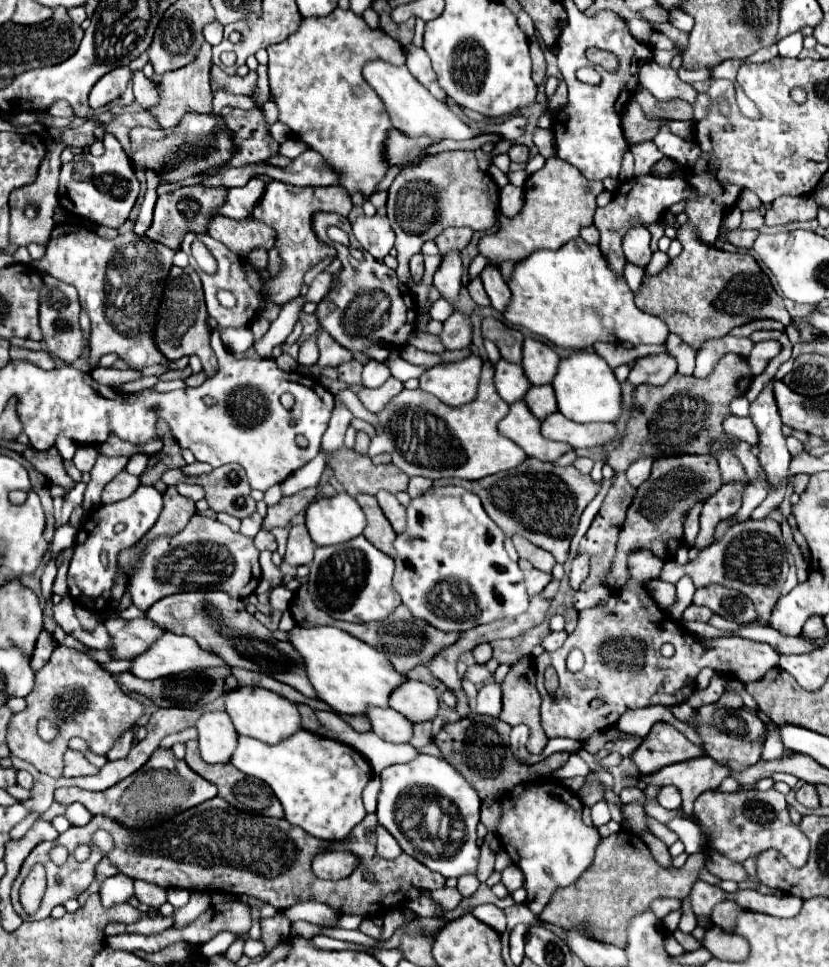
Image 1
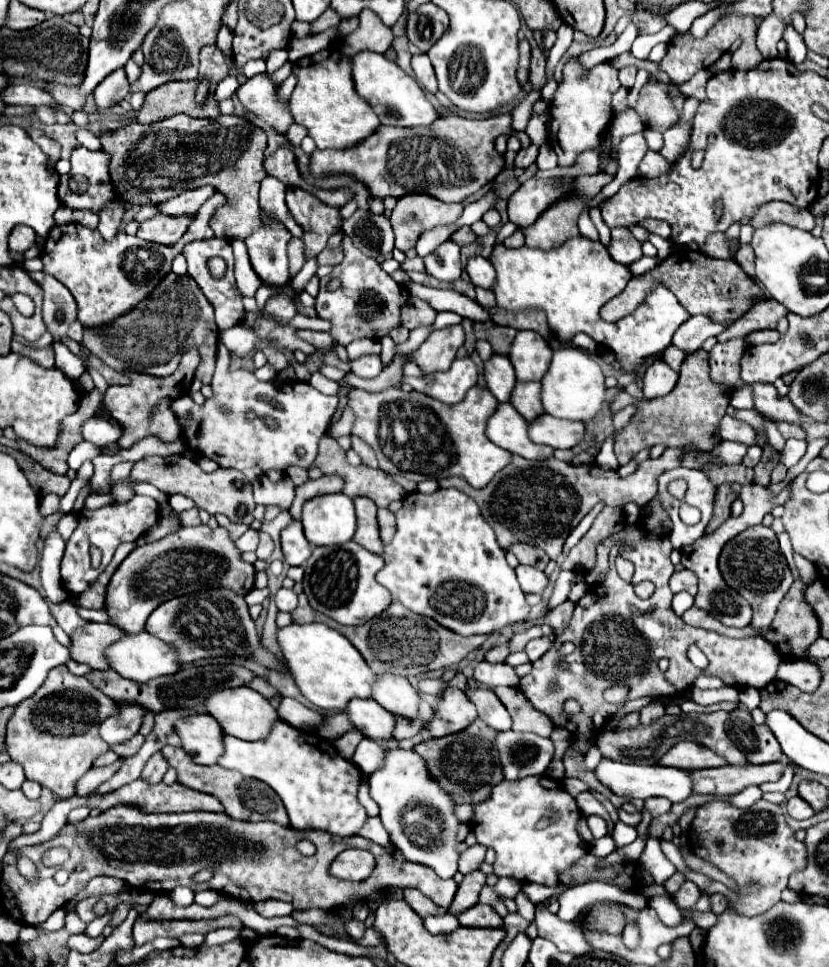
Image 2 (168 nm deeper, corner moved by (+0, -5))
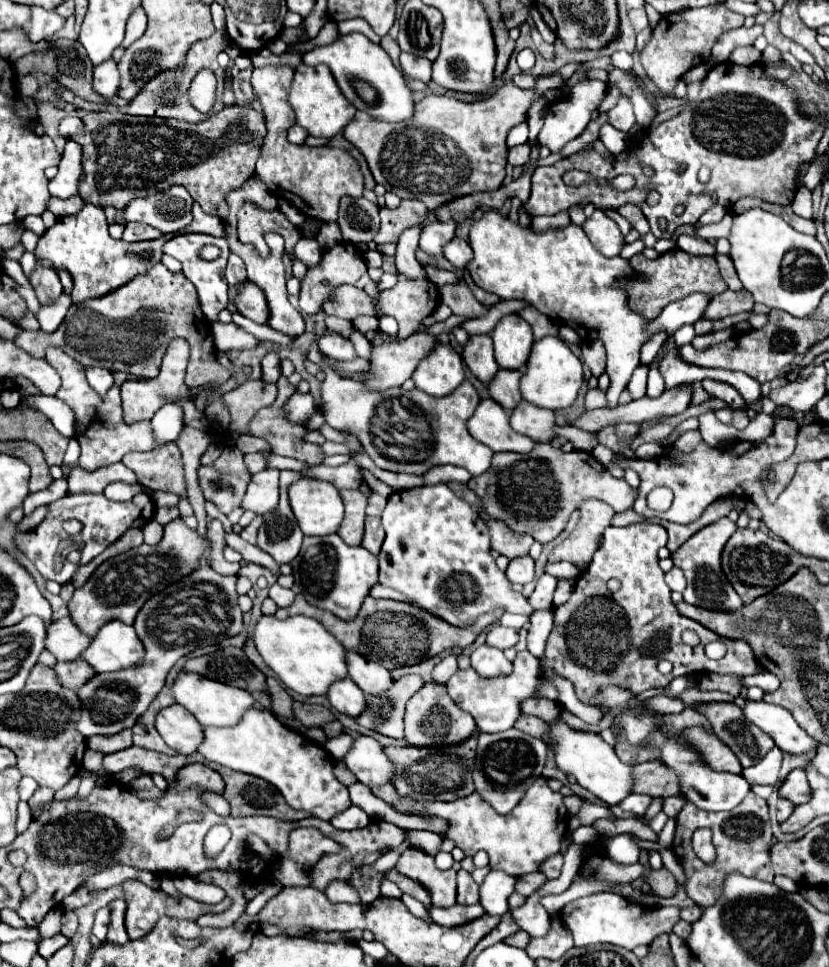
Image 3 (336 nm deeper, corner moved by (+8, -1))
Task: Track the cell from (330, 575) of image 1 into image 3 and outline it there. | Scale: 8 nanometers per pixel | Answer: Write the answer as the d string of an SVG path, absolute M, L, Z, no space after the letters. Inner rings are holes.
M305 536L299 556L291 562L295 584L311 606L327 610L337 618L351 622L377 584L377 556L363 546L347 546L341 536Z

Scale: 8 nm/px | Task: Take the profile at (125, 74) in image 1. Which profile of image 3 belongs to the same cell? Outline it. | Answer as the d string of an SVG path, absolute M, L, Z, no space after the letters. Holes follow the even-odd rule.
M107 60L99 68L95 68L95 72L93 72L93 88L103 98L117 96L117 90L119 90L119 70L117 70L117 64L113 60Z

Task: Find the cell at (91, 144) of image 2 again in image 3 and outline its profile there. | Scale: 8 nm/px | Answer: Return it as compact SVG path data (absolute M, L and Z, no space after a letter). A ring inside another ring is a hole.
M65 116L59 124L59 134L63 138L71 138L71 136L79 136L83 134L83 120L79 116Z

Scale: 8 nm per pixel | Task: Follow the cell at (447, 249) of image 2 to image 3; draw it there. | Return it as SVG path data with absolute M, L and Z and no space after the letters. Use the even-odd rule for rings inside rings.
M429 222L423 226L421 232L421 250L427 252L431 258L443 258L443 246L449 244L455 236L455 224L453 222Z

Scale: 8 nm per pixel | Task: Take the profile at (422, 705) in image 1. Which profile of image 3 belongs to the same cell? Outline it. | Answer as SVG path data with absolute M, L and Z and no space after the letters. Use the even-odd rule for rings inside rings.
M347 650L347 666L351 680L363 690L365 696L383 696L393 684L389 670L377 662L367 662L361 654L351 654L351 650Z

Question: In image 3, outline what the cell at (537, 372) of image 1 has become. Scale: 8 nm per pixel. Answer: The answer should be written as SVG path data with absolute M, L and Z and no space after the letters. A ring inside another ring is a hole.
M509 314L497 322L491 338L495 344L497 364L505 370L523 372L527 366L531 348L535 344L531 326L523 318Z

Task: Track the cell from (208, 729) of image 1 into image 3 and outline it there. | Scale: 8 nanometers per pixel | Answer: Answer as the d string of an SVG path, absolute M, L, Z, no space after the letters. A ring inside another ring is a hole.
M173 704L169 708L163 708L157 714L155 726L167 746L183 756L195 754L203 742L203 726L185 706Z

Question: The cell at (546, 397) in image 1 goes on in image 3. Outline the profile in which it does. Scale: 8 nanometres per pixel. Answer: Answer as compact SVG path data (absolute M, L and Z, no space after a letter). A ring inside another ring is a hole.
M499 370L495 380L491 380L489 394L495 402L499 402L505 410L513 410L521 402L521 372L519 370Z

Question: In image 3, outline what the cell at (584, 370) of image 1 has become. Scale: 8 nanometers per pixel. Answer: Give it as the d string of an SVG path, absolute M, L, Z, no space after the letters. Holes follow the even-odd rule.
M547 336L533 344L525 374L521 378L521 394L523 394L523 400L535 406L549 408L549 410L563 410L573 406L583 382L585 382L585 376L583 376L581 360L569 350L569 346L561 338Z

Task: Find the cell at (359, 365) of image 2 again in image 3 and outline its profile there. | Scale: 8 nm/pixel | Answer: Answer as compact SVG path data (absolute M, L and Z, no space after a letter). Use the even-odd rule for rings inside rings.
M323 334L319 338L319 350L335 360L355 360L357 358L357 352L351 344L351 340L347 338L341 338L337 334Z

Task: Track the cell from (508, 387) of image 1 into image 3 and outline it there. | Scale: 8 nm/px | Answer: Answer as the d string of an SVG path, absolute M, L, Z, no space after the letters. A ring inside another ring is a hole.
M489 334L471 336L463 348L463 360L483 384L489 384L499 372L499 364L493 358L493 342Z

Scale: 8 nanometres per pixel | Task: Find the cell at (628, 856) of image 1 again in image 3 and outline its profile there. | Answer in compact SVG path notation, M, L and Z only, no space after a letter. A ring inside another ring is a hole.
M555 854L551 856L547 862L543 862L543 866L539 868L547 878L557 878L559 872L561 872L561 864L563 864L563 856L561 854Z

